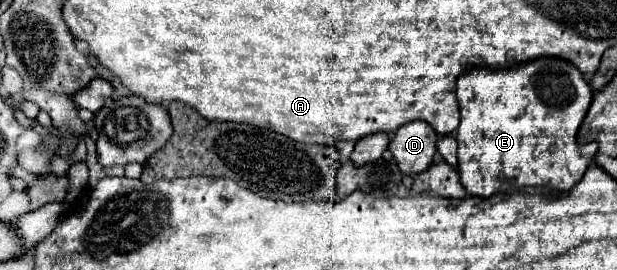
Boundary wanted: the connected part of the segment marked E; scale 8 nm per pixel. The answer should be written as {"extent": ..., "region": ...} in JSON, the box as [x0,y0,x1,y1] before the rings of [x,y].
{"extent":[457,57,597,199],"region":[[[553,57],[535,59],[511,69],[469,69],[457,81],[457,99],[461,107],[459,141],[459,177],[471,197],[487,199],[495,193],[519,191],[521,187],[549,187],[569,191],[581,181],[597,153],[595,143],[577,143],[577,129],[591,105],[593,91],[583,75],[571,65]]]}

